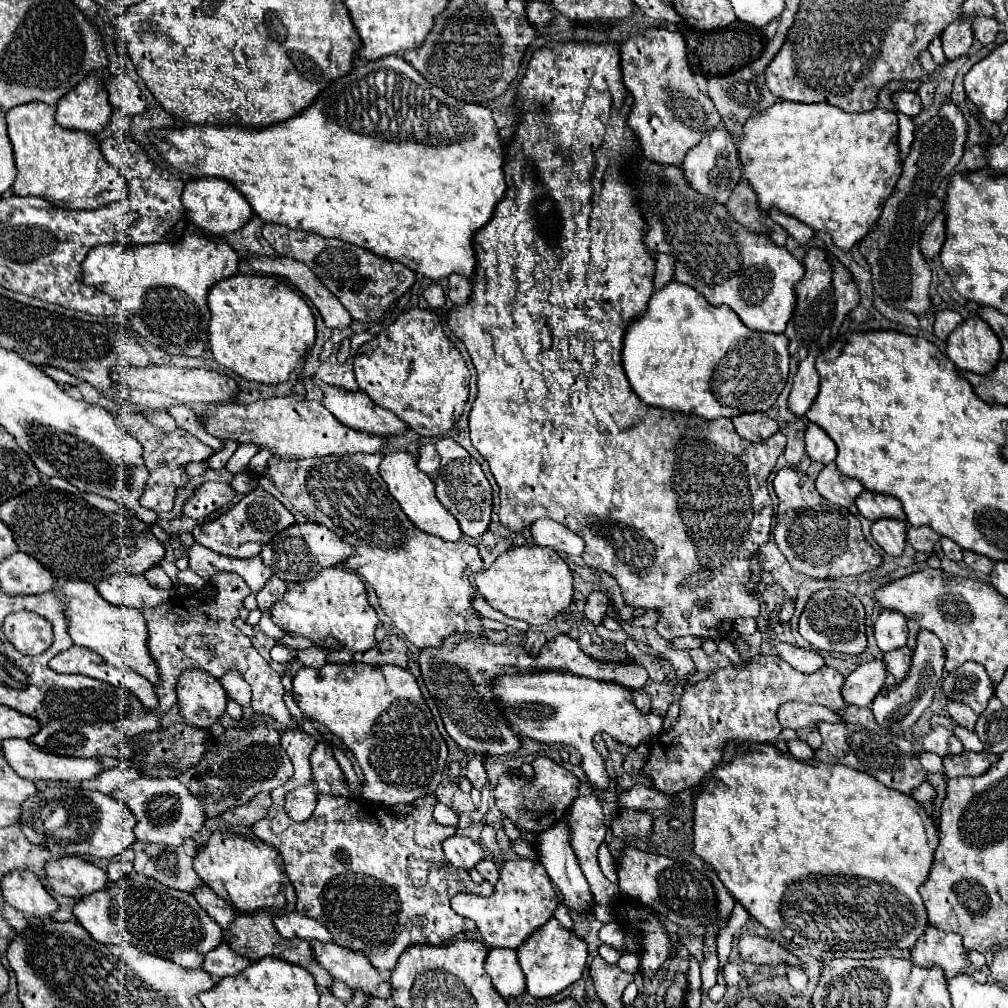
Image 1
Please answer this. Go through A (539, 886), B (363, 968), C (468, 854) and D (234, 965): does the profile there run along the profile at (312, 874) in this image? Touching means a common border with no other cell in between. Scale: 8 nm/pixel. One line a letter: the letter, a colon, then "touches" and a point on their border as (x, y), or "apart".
A: touches (458, 913)
B: touches (359, 953)
C: touches (446, 857)
D: apart

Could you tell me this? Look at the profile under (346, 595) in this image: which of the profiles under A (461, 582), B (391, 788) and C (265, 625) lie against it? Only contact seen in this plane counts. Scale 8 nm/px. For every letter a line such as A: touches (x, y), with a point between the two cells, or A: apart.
A: touches (354, 572)
B: touches (340, 663)
C: touches (275, 623)

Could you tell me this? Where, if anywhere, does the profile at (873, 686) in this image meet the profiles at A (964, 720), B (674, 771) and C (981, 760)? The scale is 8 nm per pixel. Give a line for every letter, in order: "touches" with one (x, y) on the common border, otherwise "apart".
A: apart
B: touches (841, 692)
C: apart

